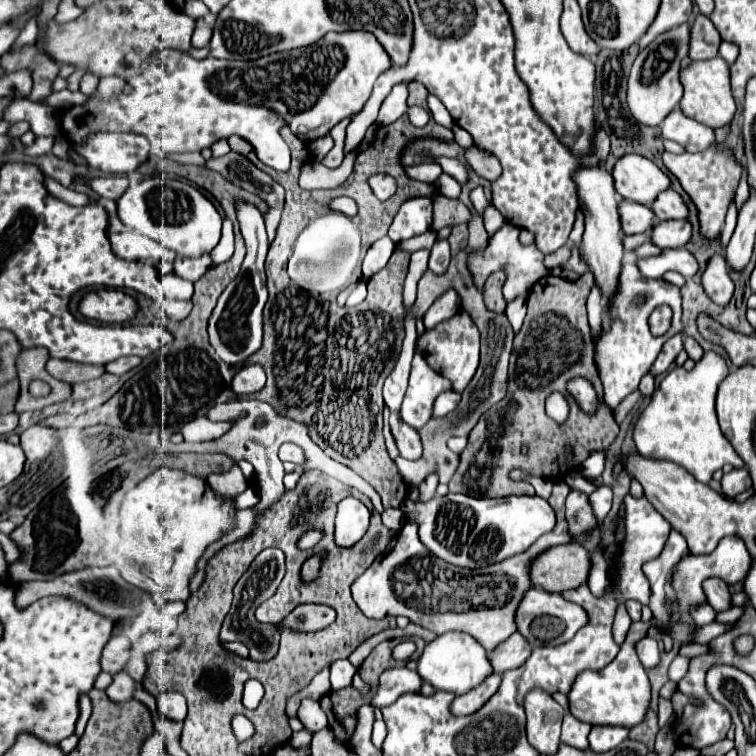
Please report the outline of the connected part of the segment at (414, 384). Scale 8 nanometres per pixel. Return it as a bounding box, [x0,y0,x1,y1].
[402,353,452,429]

